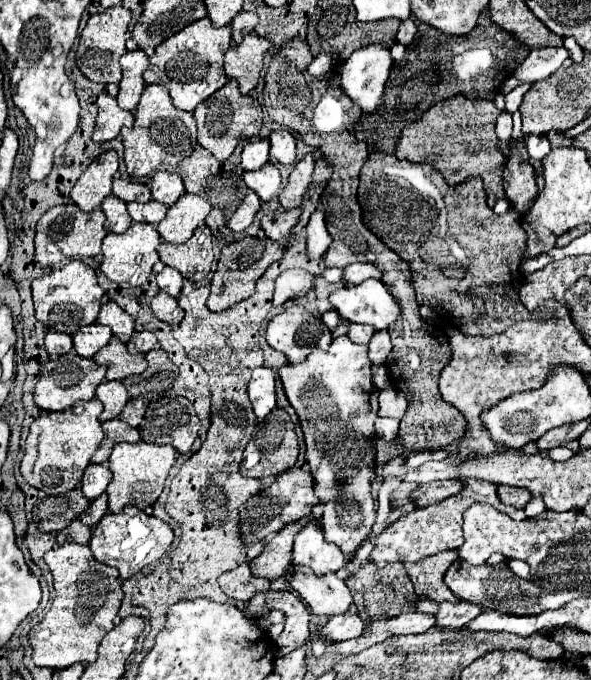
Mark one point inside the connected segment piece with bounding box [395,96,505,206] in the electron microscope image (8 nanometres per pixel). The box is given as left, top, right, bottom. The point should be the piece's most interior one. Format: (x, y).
(451, 136)

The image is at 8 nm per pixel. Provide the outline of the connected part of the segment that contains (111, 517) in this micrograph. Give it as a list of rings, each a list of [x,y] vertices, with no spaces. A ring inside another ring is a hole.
[[[125,506],[123,512],[119,514],[109,512],[103,516],[103,520],[93,528],[89,548],[95,554],[95,560],[117,568],[121,580],[129,580],[135,574],[139,574],[145,566],[157,562],[167,552],[173,538],[175,538],[175,532],[169,524],[165,524],[155,516],[145,514],[135,506]]]

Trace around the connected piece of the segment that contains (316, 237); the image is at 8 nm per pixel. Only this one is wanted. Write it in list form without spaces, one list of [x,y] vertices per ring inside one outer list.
[[[317,208],[311,214],[311,220],[307,224],[307,258],[309,260],[323,258],[329,246],[331,246],[331,236],[329,236],[329,232],[325,228],[323,210]]]

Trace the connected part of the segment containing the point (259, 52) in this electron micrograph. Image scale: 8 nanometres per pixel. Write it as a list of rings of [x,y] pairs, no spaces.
[[[247,34],[241,44],[233,44],[225,52],[225,72],[229,78],[239,82],[239,90],[249,94],[259,80],[259,72],[263,68],[263,56],[273,48],[267,38],[257,34]]]

